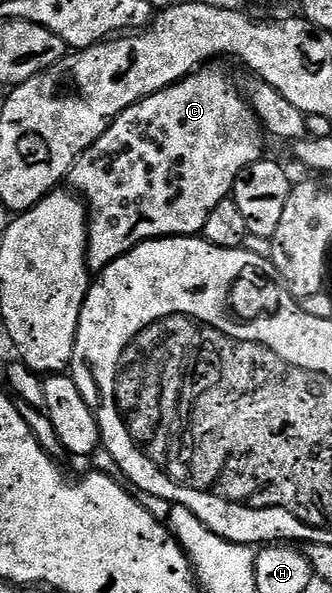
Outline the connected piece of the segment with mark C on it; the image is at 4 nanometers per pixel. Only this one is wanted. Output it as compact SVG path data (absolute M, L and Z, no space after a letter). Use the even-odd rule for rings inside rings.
M206 63L179 83L127 107L127 111L120 113L111 123L111 127L107 127L107 131L103 131L103 135L99 135L99 139L95 139L95 143L91 143L87 151L83 151L83 155L74 163L73 170L67 178L68 184L74 185L70 186L80 194L87 206L90 270L106 269L115 259L119 259L144 241L156 241L158 237L191 237L200 234L207 223L207 215L211 215L211 211L215 211L219 203L230 200L235 179L239 179L239 171L243 171L251 163L262 160L261 137L263 138L263 130L257 114L253 112L253 106L249 104L243 89L237 86L236 79L221 66L221 63Z

